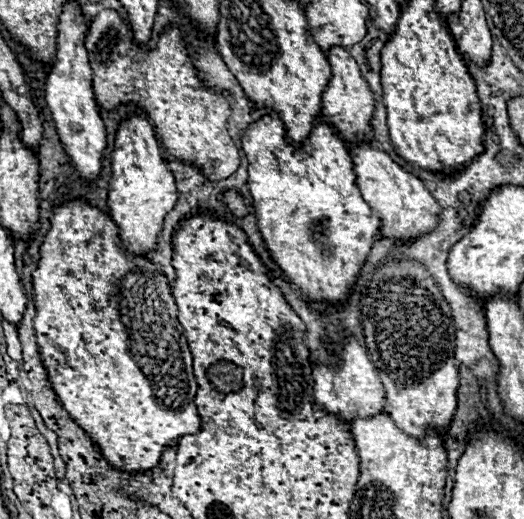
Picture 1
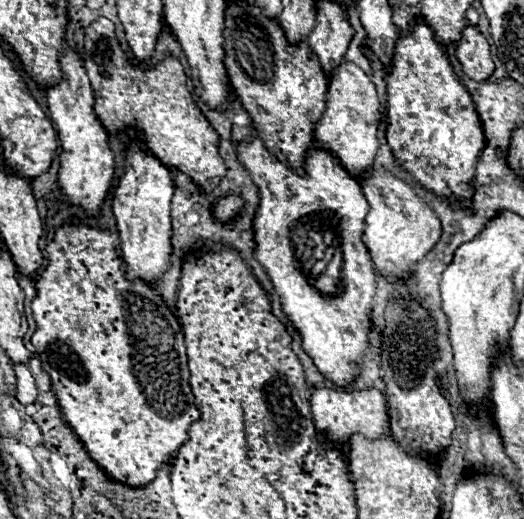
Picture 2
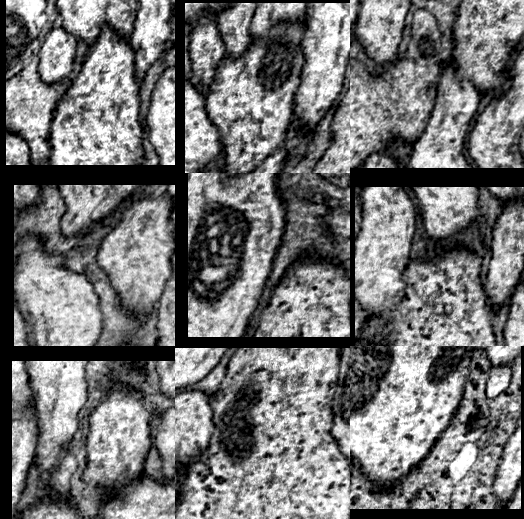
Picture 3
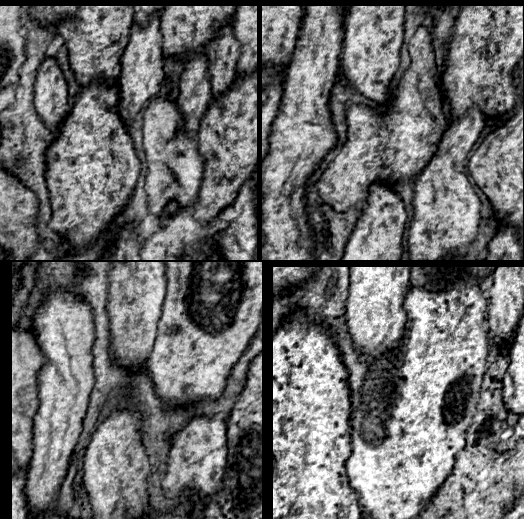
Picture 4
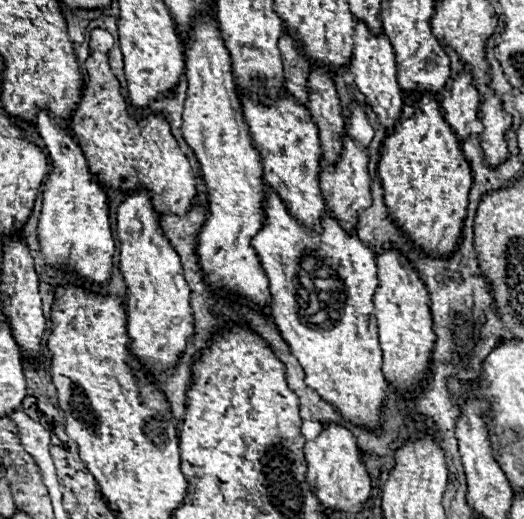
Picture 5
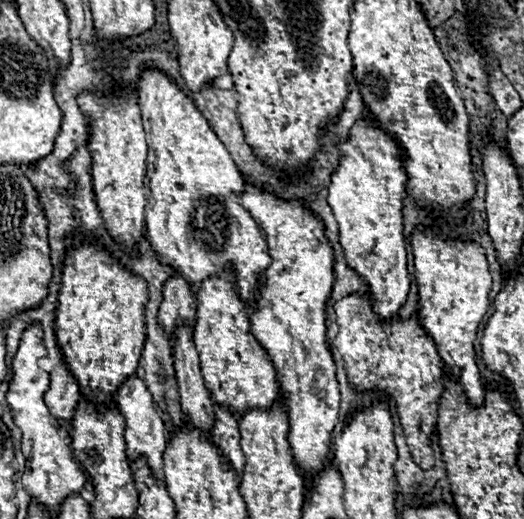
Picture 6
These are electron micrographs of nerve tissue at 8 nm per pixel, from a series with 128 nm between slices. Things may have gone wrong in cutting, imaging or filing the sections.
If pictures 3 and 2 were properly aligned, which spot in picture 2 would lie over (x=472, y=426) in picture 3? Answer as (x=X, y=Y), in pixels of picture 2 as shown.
(x=48, y=437)

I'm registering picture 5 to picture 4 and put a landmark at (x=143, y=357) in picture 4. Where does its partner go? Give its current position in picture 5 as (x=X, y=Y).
(x=392, y=355)

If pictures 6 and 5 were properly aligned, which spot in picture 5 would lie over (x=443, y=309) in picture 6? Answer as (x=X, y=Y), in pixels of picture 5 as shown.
(x=80, y=215)

